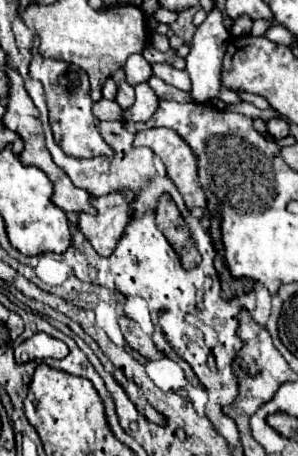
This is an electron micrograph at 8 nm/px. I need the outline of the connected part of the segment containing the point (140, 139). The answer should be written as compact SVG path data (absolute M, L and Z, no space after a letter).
M166 127L146 129L136 133L134 145L150 147L164 161L166 173L184 195L186 205L204 213L206 193L198 183L198 157L194 157L194 151L180 133Z

